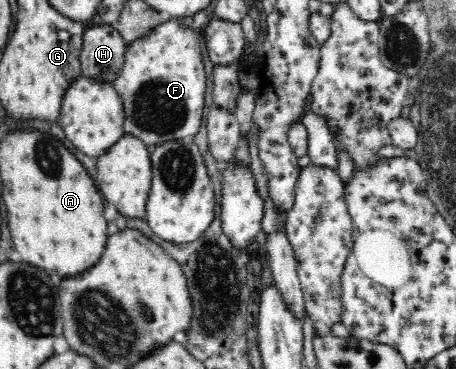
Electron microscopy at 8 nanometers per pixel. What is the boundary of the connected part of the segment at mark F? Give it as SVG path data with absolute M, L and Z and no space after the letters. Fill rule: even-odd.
M170 19L151 32L148 37L128 46L126 61L118 78L111 83L123 101L125 110L125 134L143 140L151 148L170 140L196 136L202 126L206 94L206 73L202 59L202 48L195 34L180 20Z

